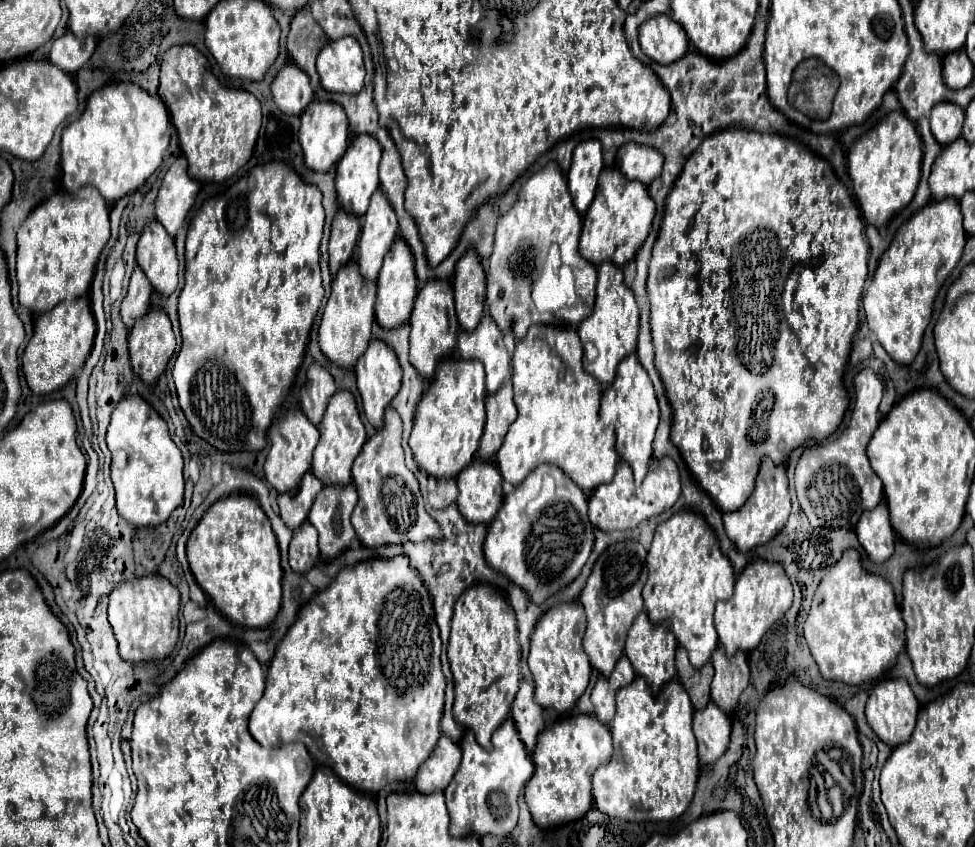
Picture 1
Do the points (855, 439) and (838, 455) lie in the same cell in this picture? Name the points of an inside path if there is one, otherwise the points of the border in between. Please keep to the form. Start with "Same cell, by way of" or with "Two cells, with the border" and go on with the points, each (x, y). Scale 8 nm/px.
Same cell, by way of (838, 448)

